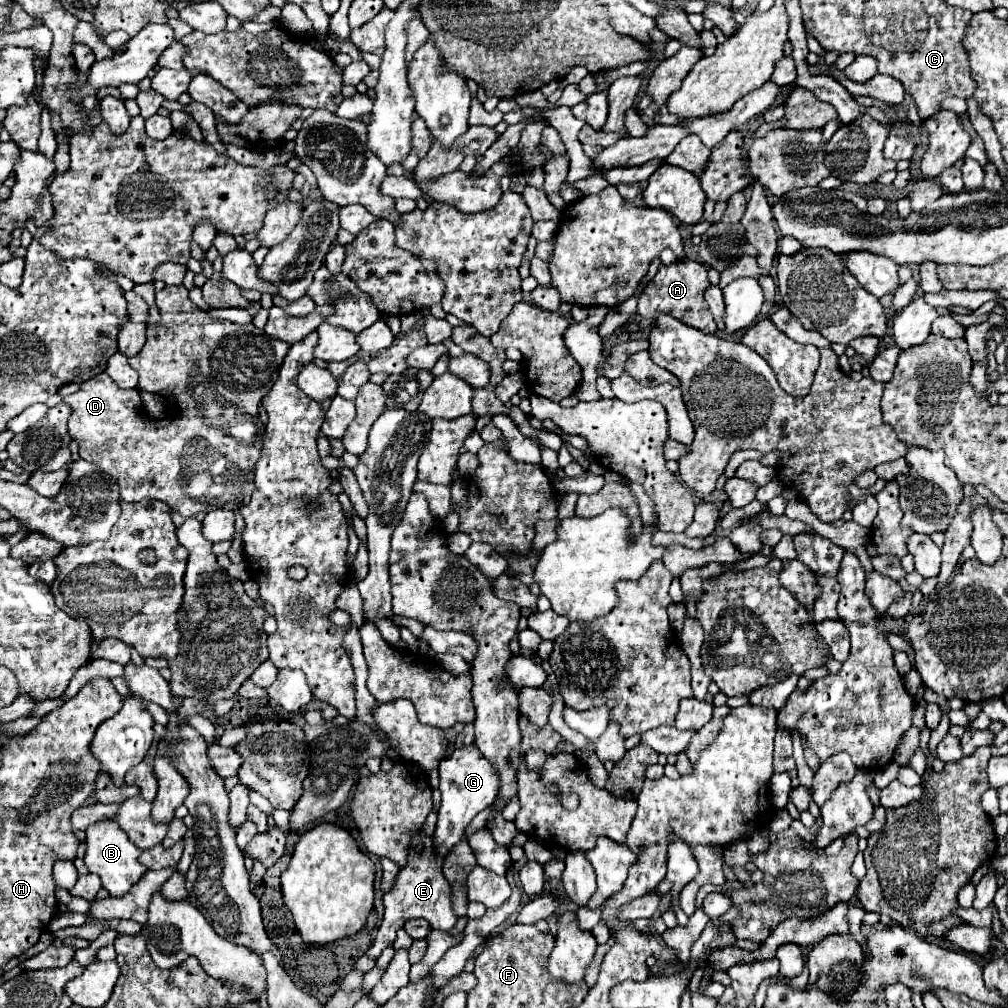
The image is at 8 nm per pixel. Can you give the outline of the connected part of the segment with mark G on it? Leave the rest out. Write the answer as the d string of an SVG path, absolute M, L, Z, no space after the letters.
M474 743L462 749L454 749L452 755L440 761L440 791L442 803L438 809L438 825L434 831L434 849L446 855L462 837L470 821L486 807L490 807L498 795L498 769L490 763Z

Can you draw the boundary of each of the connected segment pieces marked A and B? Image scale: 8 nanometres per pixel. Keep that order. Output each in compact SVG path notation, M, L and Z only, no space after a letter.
M684 257L682 261L660 265L656 277L646 283L642 295L638 297L638 313L643 318L655 319L659 313L668 313L682 323L690 323L694 327L706 327L708 333L716 333L718 327L714 325L712 313L704 303L704 289L708 285L706 267L700 261Z
M102 821L102 825L94 825L86 831L88 851L84 855L84 863L90 873L96 873L102 879L102 887L108 889L112 897L124 897L130 887L146 873L146 867L138 861L140 849L128 839L126 833L118 827L116 821Z

